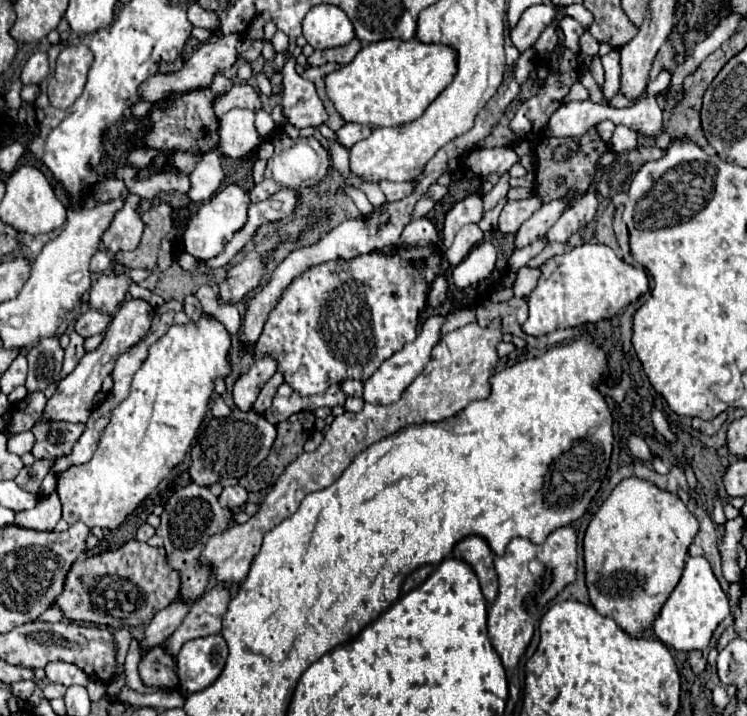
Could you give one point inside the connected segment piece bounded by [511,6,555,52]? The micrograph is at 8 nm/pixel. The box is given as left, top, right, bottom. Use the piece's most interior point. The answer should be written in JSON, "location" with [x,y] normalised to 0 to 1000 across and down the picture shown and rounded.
{"location":[715,27]}

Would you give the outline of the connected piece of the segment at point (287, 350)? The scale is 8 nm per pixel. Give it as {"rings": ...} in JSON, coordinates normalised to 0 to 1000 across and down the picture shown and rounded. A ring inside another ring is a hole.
{"rings":[[[580,344],[572,346],[531,346],[529,355],[497,352],[478,358],[467,366],[438,366],[411,377],[406,385],[395,388],[382,405],[373,425],[363,433],[355,458],[341,483],[341,500],[365,494],[373,506],[373,520],[379,520],[382,534],[392,539],[403,553],[430,550],[446,534],[459,534],[478,528],[489,534],[518,500],[539,486],[539,480],[558,472],[561,436],[569,427],[572,408],[582,391],[590,355]]]}

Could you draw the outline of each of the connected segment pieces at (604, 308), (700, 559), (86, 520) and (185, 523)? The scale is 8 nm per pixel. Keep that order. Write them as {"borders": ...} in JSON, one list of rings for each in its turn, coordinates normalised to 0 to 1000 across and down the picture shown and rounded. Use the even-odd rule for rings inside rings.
{"borders":[[[[778,341],[756,355],[735,360],[722,372],[724,385],[708,411],[708,444],[700,464],[708,469],[730,469],[746,458],[767,458],[788,450],[821,444],[834,427],[850,422],[869,405],[863,377],[837,369],[810,341]]],[[[928,777],[920,782],[914,804],[893,841],[888,844],[882,860],[874,869],[874,880],[885,897],[904,908],[938,908],[949,902],[949,894],[963,874],[963,869],[976,858],[973,830],[965,824],[952,788],[944,777]]],[[[269,439],[264,450],[232,453],[202,486],[191,511],[181,520],[175,550],[167,561],[162,561],[135,609],[135,617],[116,648],[98,651],[84,659],[76,670],[76,687],[84,704],[84,726],[90,732],[111,729],[122,740],[124,737],[159,737],[170,721],[175,721],[183,707],[202,693],[218,670],[226,668],[229,656],[248,642],[277,575],[282,556],[288,550],[288,531],[304,528],[309,522],[307,508],[309,469],[299,450],[293,450],[282,439]]],[[[253,676],[242,684],[237,684],[221,704],[221,715],[216,718],[216,735],[210,737],[210,749],[221,754],[221,768],[224,768],[224,788],[240,799],[242,821],[240,821],[240,838],[245,841],[258,841],[264,838],[277,818],[277,804],[280,793],[264,791],[264,779],[277,760],[277,754],[299,743],[309,726],[309,715],[304,709],[296,709],[290,696],[280,687],[280,682]]]]}

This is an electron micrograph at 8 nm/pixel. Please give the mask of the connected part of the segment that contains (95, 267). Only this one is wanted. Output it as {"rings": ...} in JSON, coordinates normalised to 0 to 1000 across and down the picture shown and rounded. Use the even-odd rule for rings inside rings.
{"rings":[[[133,349],[133,352],[124,358],[124,363],[122,363],[122,380],[135,383],[135,380],[141,380],[146,372],[149,372],[149,360],[146,360],[143,352],[138,352],[138,349]]]}

